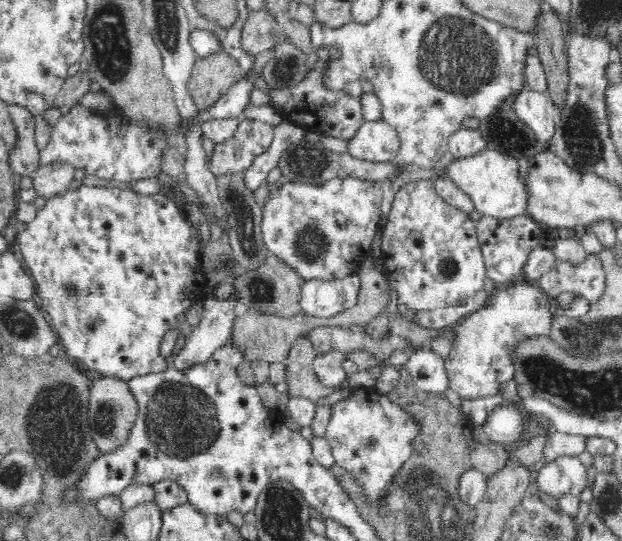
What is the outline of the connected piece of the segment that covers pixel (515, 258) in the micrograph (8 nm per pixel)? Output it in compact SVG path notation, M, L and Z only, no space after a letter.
M529 215L514 216L508 219L481 216L477 222L477 235L486 265L486 277L498 284L508 284L523 272L529 253L538 249L545 239L546 230Z

